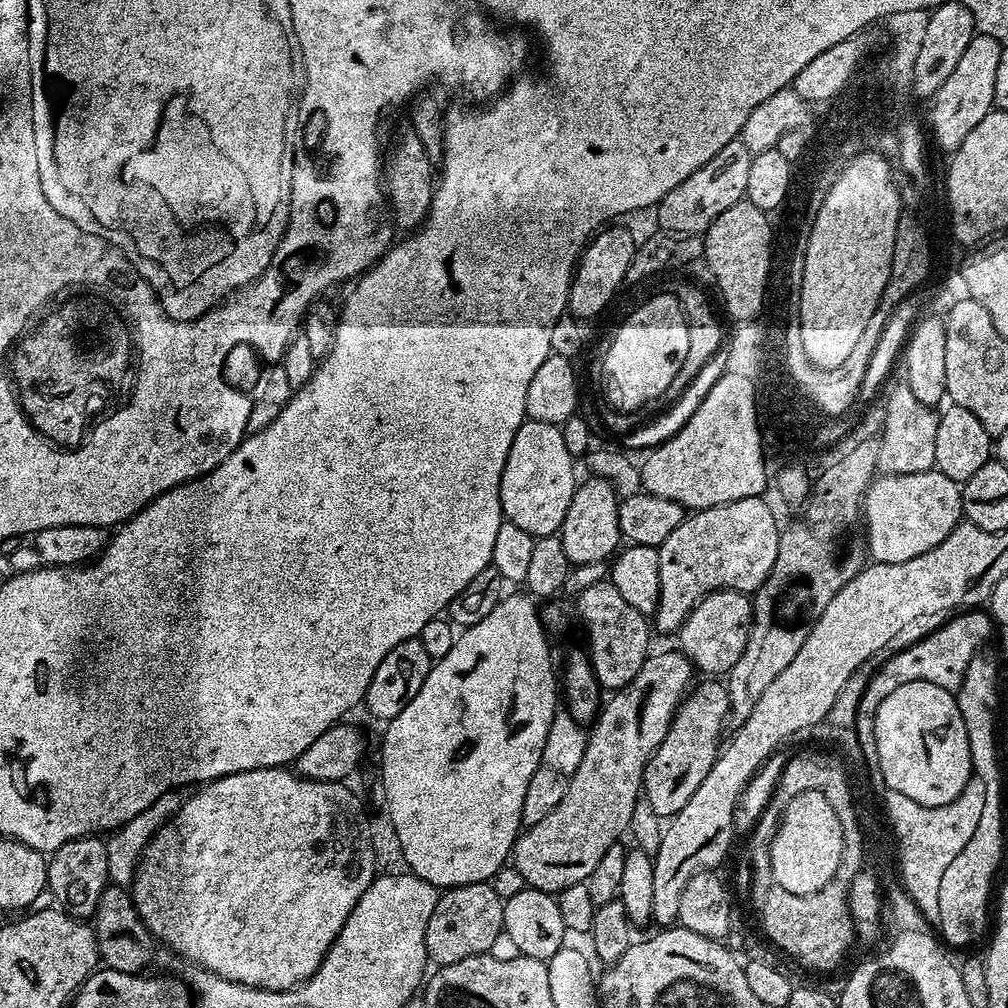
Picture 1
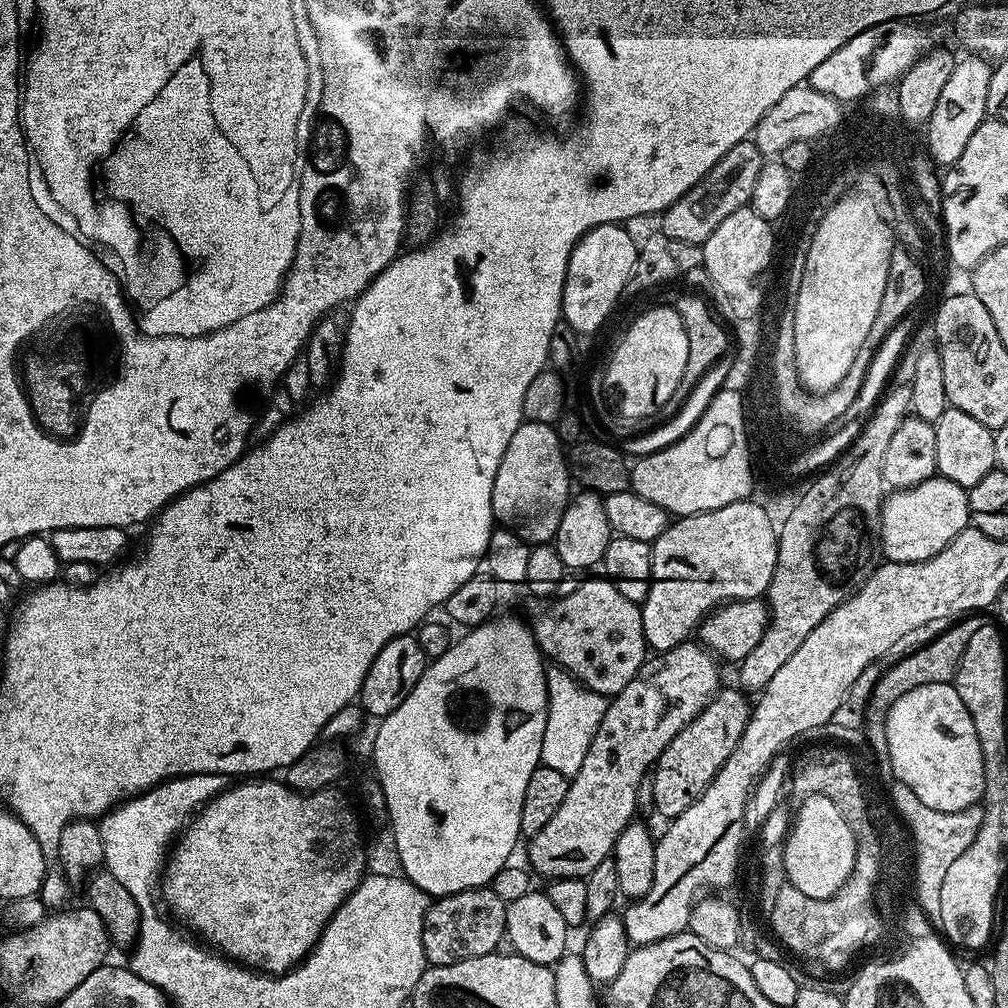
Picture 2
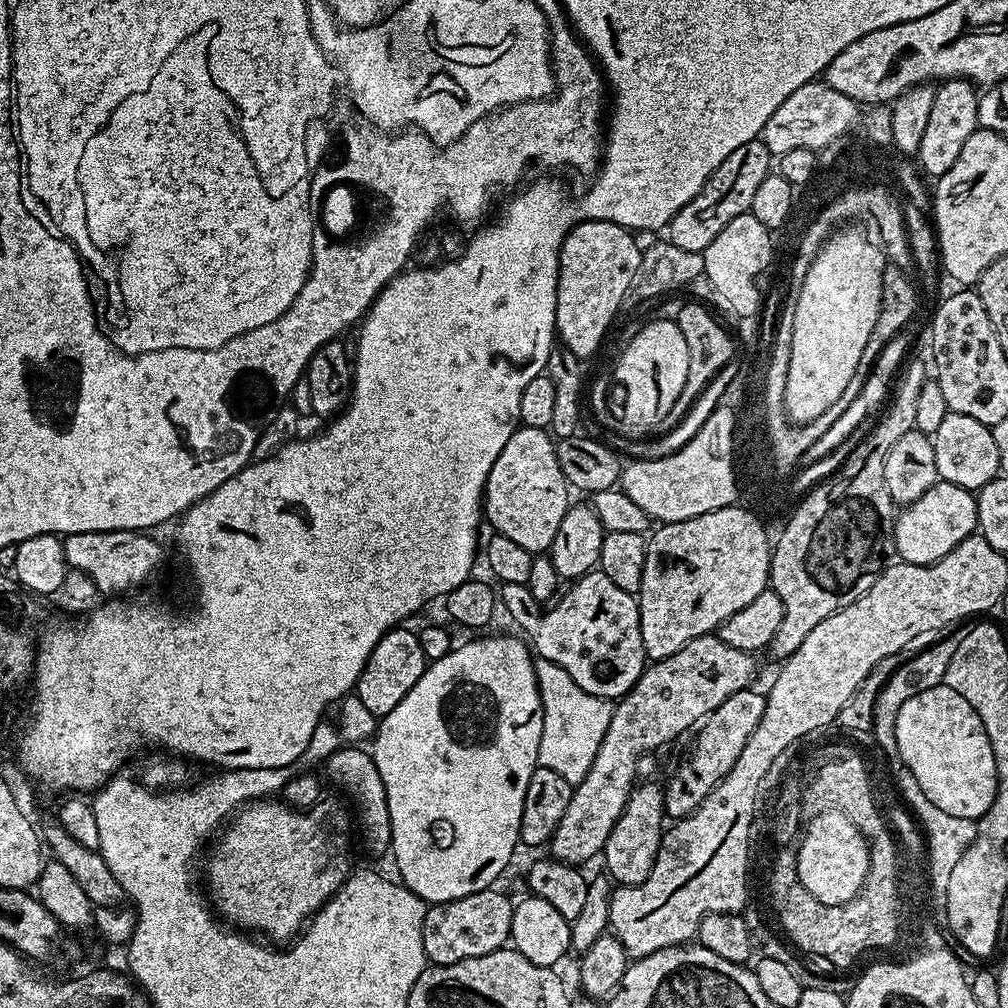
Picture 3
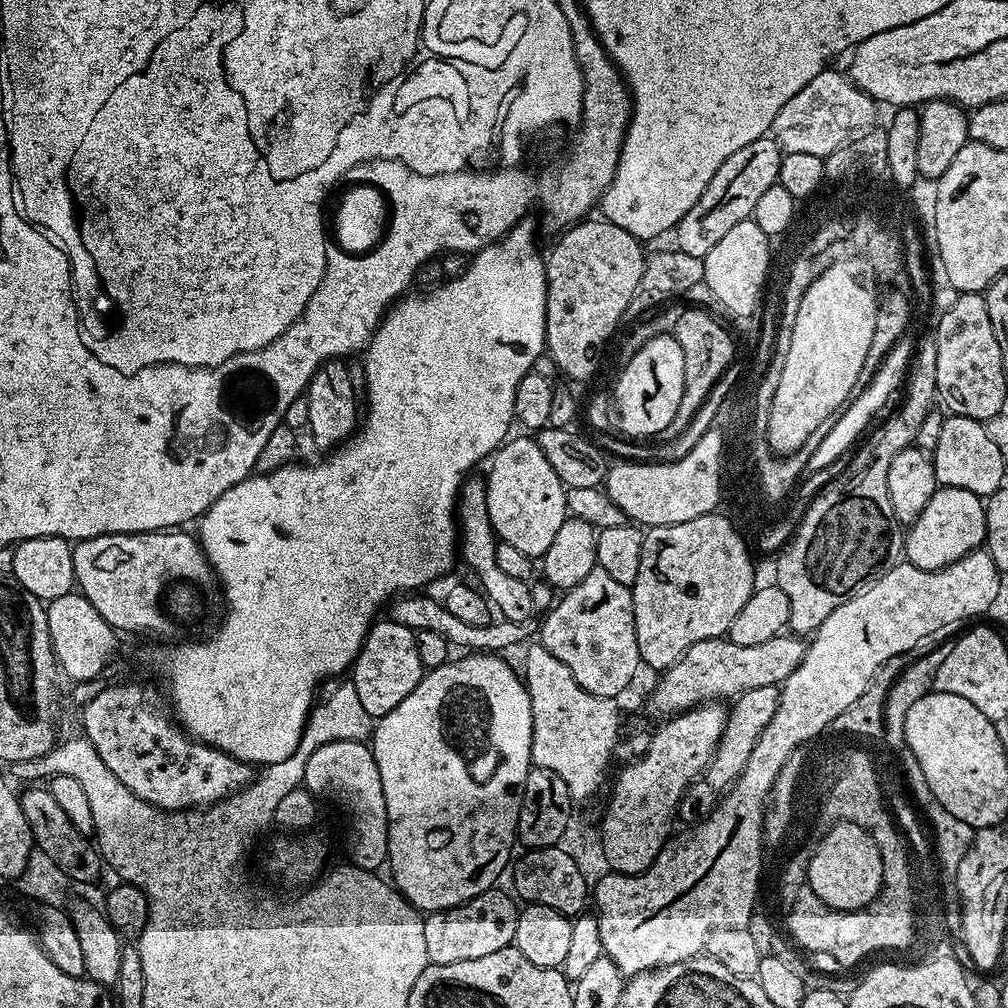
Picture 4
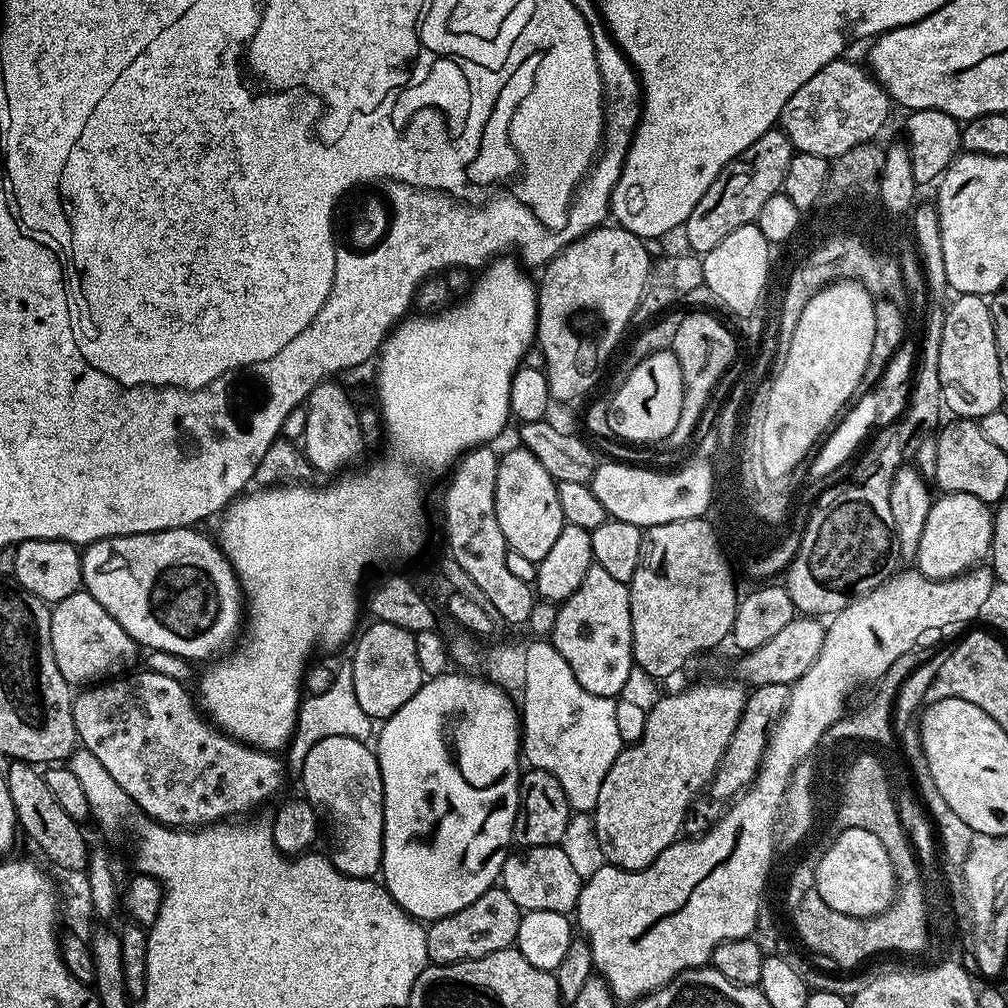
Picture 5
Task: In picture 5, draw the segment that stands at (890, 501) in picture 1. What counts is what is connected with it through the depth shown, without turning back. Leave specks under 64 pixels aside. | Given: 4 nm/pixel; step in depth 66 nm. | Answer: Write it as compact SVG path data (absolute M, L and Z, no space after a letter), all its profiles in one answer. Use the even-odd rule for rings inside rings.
M946 492L937 495L930 514L926 514L926 526L918 542L915 567L926 578L935 580L949 580L961 576L969 568L977 567L990 550L992 513L993 509L974 498L974 494Z

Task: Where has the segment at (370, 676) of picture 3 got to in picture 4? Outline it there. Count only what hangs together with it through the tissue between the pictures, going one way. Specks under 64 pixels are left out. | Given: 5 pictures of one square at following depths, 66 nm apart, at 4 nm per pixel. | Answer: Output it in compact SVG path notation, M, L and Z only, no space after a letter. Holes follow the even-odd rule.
M387 618L377 619L369 628L366 638L360 647L360 653L351 666L350 678L354 682L354 690L358 690L358 699L362 701L366 714L379 718L390 714L425 673L422 658L418 658L418 642L416 633L406 626L398 626L398 622Z

